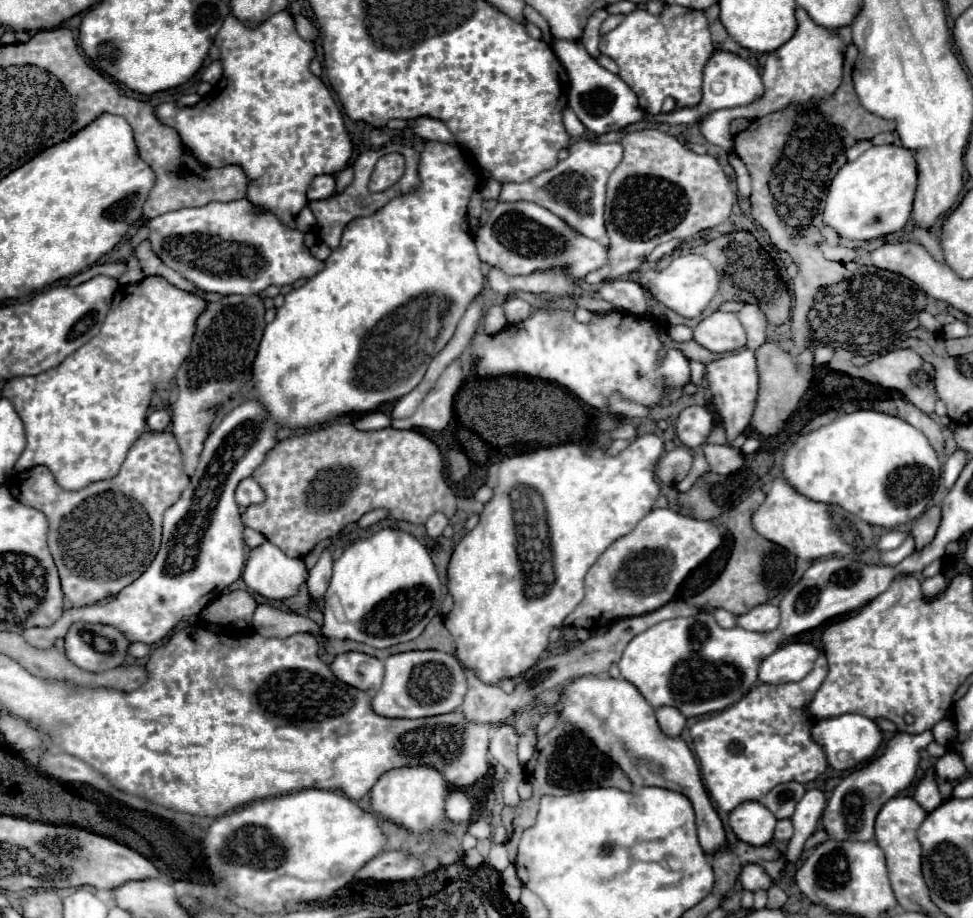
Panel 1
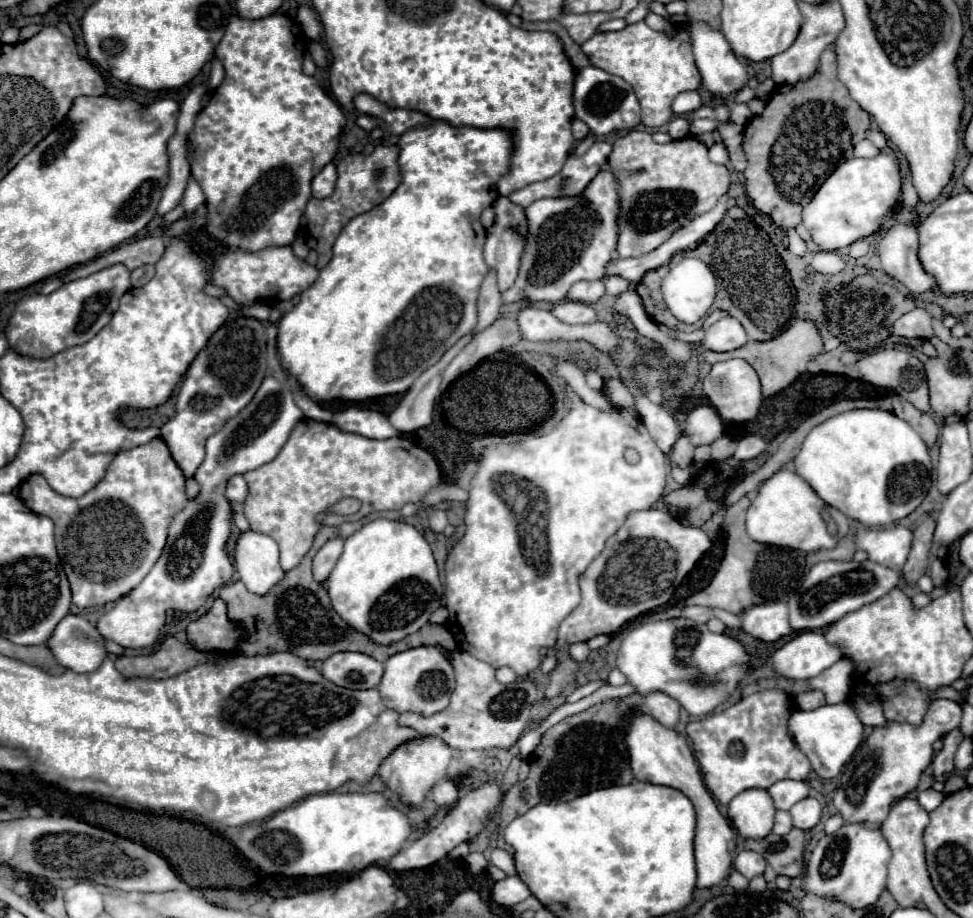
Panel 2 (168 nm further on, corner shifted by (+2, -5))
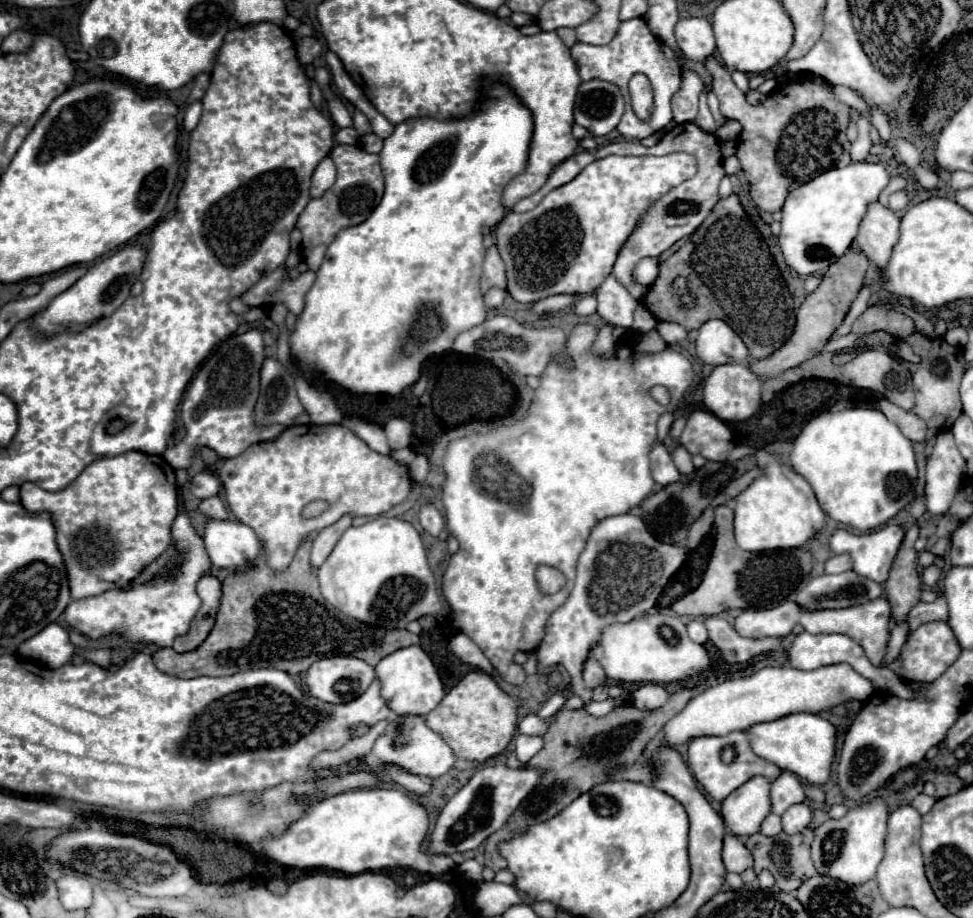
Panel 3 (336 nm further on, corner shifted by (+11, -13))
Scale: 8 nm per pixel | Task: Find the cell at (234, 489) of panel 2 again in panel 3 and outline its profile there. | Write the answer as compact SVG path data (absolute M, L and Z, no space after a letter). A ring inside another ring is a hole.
M197 473L189 481L189 491L199 499L213 497L219 493L219 489L221 489L221 481L209 473Z

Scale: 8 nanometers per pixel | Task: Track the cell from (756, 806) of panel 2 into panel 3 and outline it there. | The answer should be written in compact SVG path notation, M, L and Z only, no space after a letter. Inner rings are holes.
M757 775L737 787L727 799L723 799L721 815L727 829L733 835L749 837L759 831L763 819L771 813L771 797L769 797L771 781Z

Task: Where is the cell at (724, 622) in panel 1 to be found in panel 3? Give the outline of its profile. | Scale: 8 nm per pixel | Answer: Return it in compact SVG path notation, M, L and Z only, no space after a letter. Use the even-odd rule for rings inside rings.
M689 621L687 623L687 633L695 643L705 643L707 641L707 629L701 621Z

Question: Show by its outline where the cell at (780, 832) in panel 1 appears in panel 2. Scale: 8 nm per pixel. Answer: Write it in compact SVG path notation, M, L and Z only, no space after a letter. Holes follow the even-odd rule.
M776 811L776 819L774 819L774 833L776 835L786 835L792 829L792 821L790 821L790 813L788 811Z

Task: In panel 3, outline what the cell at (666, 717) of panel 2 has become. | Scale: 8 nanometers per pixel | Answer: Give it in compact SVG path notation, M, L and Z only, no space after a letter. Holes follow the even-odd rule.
M645 683L631 693L633 705L637 709L659 709L669 697L669 691L657 683Z

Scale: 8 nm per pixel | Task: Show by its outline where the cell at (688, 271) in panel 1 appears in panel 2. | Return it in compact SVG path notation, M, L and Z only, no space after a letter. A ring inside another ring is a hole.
M684 257L682 261L674 263L668 275L662 279L662 297L670 313L682 323L698 323L700 319L704 319L710 311L710 305L714 303L714 295L716 295L716 279L710 267L700 259Z

